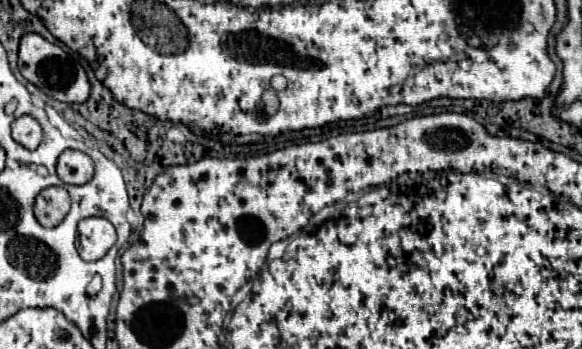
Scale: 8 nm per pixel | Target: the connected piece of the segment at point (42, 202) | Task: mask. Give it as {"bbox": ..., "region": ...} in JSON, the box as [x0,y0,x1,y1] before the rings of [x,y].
{"bbox":[35,186,69,228],"region":[[[49,186],[41,190],[35,198],[35,218],[41,226],[53,228],[61,224],[61,220],[69,212],[69,194],[61,186]]]}

